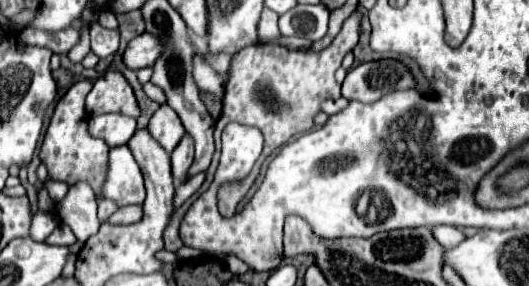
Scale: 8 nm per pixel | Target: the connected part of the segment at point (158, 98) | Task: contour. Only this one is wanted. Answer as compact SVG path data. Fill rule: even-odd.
M146 83L144 85L144 91L146 91L146 95L152 99L152 101L156 101L156 103L166 103L166 95L164 95L164 91L160 89L160 87L156 87L154 83Z

